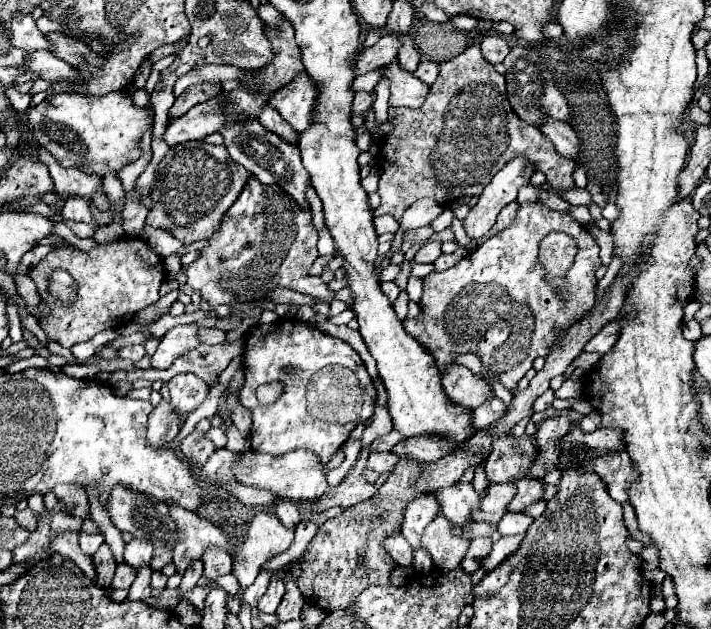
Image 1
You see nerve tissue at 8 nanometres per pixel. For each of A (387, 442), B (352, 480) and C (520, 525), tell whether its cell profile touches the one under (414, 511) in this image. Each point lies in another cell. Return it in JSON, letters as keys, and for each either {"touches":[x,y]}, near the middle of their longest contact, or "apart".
{"A":"apart","B":"apart","C":"apart"}

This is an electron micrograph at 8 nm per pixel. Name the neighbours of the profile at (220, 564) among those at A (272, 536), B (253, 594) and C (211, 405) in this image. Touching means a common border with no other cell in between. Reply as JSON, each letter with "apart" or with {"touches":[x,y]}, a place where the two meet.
{"A":{"touches":[232,562]},"B":"apart","C":"apart"}

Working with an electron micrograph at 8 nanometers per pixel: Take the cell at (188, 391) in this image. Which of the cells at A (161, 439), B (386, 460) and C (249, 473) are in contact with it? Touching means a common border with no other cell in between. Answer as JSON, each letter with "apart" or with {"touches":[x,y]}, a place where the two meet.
{"A":{"touches":[174,411]},"B":"apart","C":"apart"}

